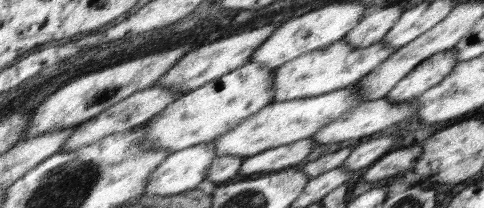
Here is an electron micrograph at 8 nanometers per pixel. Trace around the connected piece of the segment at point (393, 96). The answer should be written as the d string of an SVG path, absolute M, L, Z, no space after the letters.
M455 48L437 52L431 57L425 58L403 79L400 79L395 87L385 95L385 98L397 102L397 104L418 98L424 91L437 85L441 79L445 79L457 65Z

